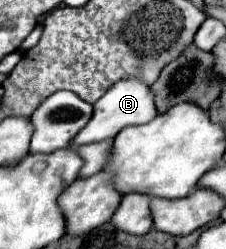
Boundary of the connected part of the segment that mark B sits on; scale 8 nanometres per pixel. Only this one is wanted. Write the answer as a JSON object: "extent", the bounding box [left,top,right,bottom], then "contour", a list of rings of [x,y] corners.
{"extent":[69,79,157,149],"contour":[[[137,79],[117,81],[117,85],[113,85],[93,105],[93,117],[91,117],[89,125],[85,125],[85,129],[81,129],[81,133],[77,133],[77,137],[73,137],[73,141],[69,143],[69,147],[71,149],[77,149],[77,147],[87,145],[87,143],[99,143],[99,141],[105,141],[105,139],[113,139],[121,129],[125,129],[129,125],[149,123],[155,115],[157,115],[157,111],[155,111],[153,93],[151,93],[149,85],[145,85],[145,83],[137,81]]]}

